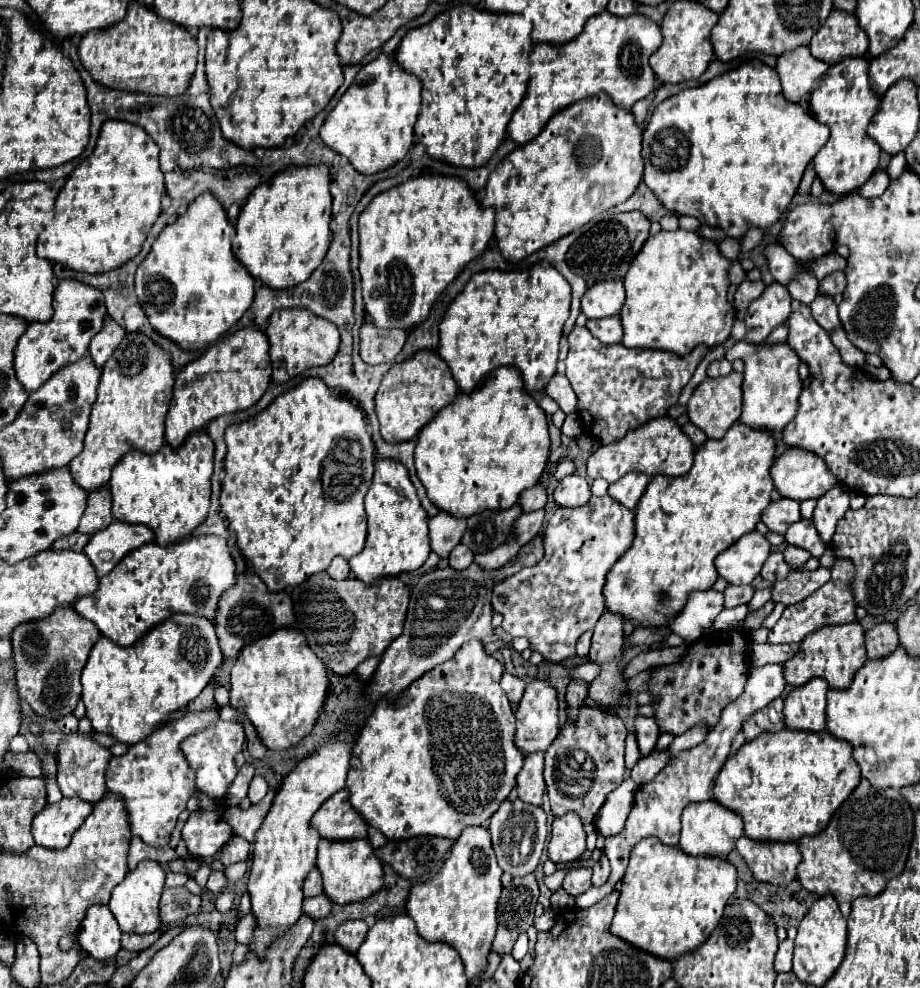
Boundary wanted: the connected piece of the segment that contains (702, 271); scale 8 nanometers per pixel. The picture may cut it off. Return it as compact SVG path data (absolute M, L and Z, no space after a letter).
M659 231L651 235L641 247L639 255L631 261L631 267L623 279L627 299L621 309L623 321L623 345L637 349L657 349L669 351L685 357L697 345L715 347L729 339L735 321L735 309L727 301L727 279L729 259L725 259L713 241L699 237L695 231Z

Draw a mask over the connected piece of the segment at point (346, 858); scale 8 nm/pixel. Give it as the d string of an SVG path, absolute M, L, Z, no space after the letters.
M321 839L317 869L321 871L321 877L323 877L323 893L327 895L329 901L337 905L363 901L369 895L377 893L383 885L383 865L375 857L367 839L353 839L343 843Z

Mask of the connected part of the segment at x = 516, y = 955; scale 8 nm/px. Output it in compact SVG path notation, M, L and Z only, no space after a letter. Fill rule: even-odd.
M523 933L523 935L519 935L519 939L515 941L515 947L513 947L513 951L511 951L511 955L513 955L513 959L515 961L521 961L525 955L527 955L527 951L529 951L529 939L527 939L527 933Z

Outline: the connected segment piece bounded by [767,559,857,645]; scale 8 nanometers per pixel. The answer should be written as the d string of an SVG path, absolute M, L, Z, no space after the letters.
M837 559L835 567L833 567L833 575L831 579L815 591L815 595L807 597L805 601L785 607L781 619L777 621L777 625L769 631L767 643L773 645L783 645L783 643L797 643L803 641L811 631L817 631L819 627L825 625L843 625L843 623L851 623L855 621L855 601L853 601L853 593L851 593L851 577L853 577L853 565L847 559Z

